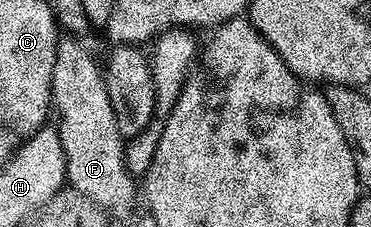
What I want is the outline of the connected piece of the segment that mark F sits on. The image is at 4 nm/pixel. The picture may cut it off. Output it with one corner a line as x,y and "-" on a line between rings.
72,35
57,40
52,76
52,104
55,116
60,116
58,128
66,163
64,175
67,184
86,199
101,209
117,211
135,199
138,181
127,169
126,141
118,131
114,107
110,107
101,62
96,62
76,41

